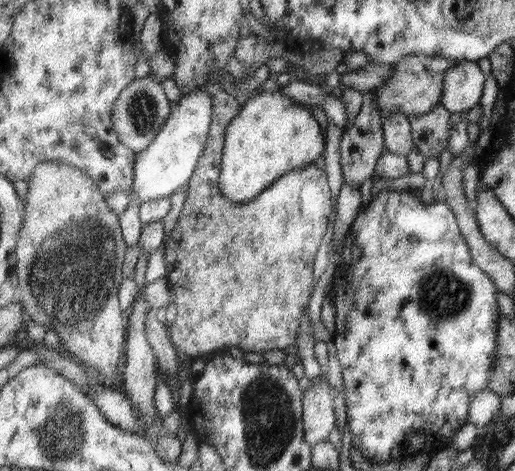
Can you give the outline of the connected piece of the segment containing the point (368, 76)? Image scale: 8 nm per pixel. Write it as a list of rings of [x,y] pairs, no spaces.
[[[369,62],[358,70],[348,70],[341,75],[340,87],[352,86],[352,88],[358,88],[362,94],[366,95],[368,90],[382,87],[388,77],[392,77],[394,67],[394,64],[372,64]]]

